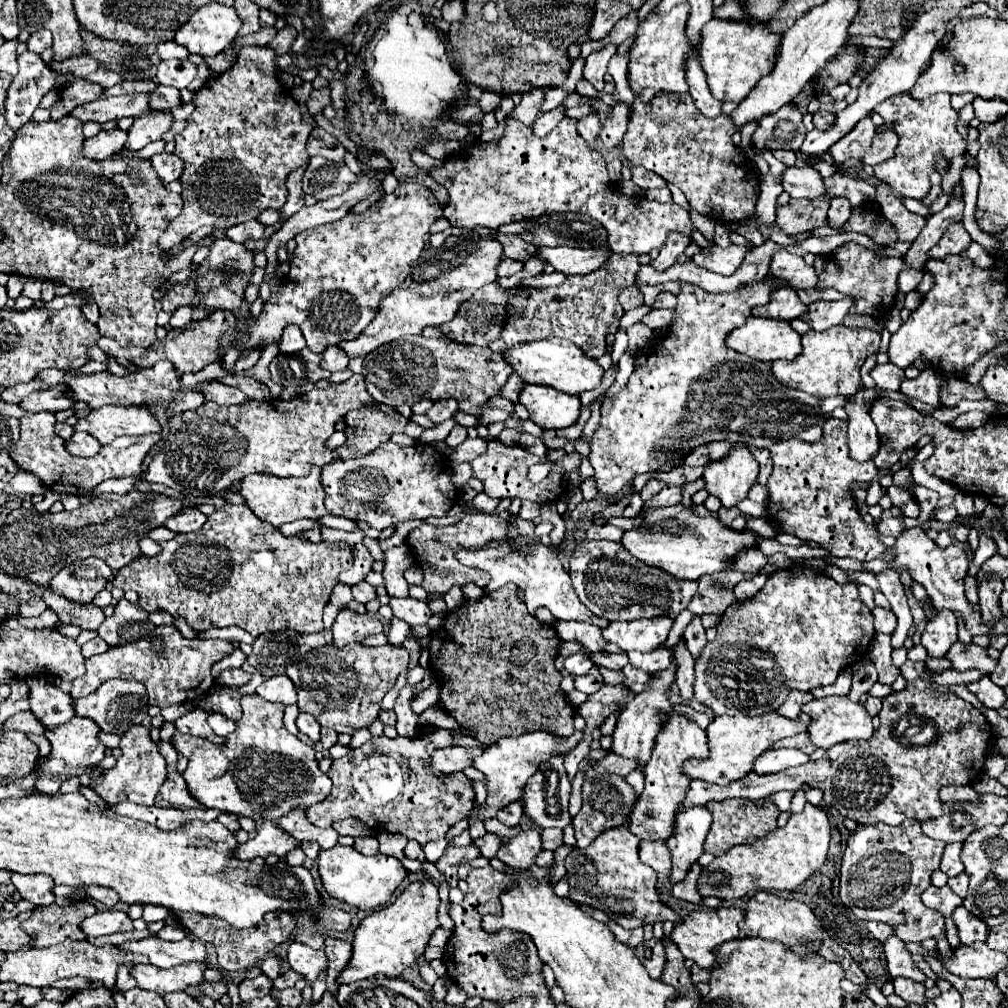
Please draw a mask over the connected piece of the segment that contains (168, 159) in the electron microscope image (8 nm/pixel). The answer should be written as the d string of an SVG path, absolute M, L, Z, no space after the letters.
M157 153L149 161L151 161L151 167L155 169L157 177L161 179L161 183L171 183L171 181L179 179L183 173L183 161L175 159L173 153Z

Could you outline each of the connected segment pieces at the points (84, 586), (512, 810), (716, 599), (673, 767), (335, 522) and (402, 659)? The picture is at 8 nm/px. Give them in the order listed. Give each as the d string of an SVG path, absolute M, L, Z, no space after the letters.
M99 559L73 561L67 569L61 569L51 581L49 587L69 599L75 605L89 605L95 593L105 589L111 579L111 567Z
M515 801L515 803L507 805L507 807L503 807L503 809L497 813L497 819L499 819L503 825L507 825L507 827L519 825L521 817L523 817L523 809L519 807L519 801Z
M723 571L723 573L713 573L713 575L703 575L697 583L699 589L695 597L689 603L689 611L693 615L703 615L703 613L713 613L721 615L723 609L727 609L733 601L733 587L743 579L741 573L735 571Z
M667 711L667 725L659 731L655 737L655 747L651 753L651 761L645 767L645 789L639 795L635 809L631 813L631 827L629 831L637 835L639 839L661 839L665 841L673 833L673 819L677 813L679 803L683 801L689 777L681 773L681 765L689 757L707 757L707 733L691 721L687 715L681 715L677 711Z
M331 514L323 516L319 520L323 525L333 528L339 528L347 532L355 531L355 523L347 518L333 516Z
M331 643L311 649L311 653L307 653L303 661L295 661L295 665L285 671L285 675L297 687L299 711L315 715L323 727L351 735L361 727L369 727L377 719L381 699L395 687L397 677L407 669L407 663L409 653L405 647L363 647L355 643L339 649Z

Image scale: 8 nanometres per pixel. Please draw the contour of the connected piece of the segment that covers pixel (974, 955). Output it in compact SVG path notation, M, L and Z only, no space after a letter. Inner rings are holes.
M975 941L971 945L959 943L949 959L939 955L939 961L949 973L965 979L995 979L995 975L1007 967L1007 957L989 949L985 941Z

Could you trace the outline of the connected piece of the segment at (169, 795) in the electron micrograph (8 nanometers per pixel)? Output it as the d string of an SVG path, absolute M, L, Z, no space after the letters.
M159 743L161 755L167 761L167 781L161 785L161 795L165 801L169 801L175 807L187 807L187 809L201 809L201 805L191 799L191 793L187 791L185 779L177 771L177 751L169 743Z

